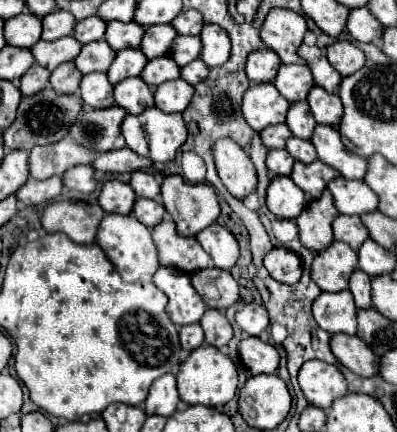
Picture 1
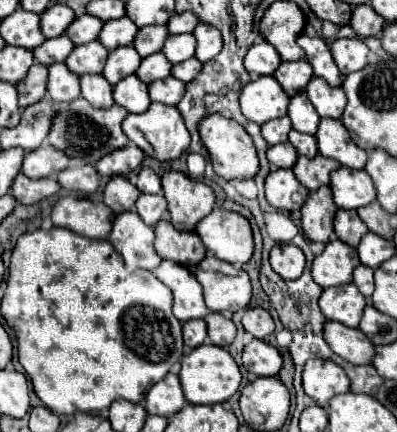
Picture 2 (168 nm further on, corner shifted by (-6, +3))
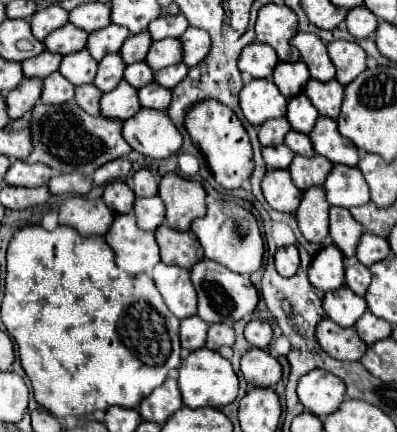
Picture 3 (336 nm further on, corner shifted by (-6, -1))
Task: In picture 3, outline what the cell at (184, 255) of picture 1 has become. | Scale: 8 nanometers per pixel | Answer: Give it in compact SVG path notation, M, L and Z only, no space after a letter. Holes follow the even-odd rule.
M160 224L154 230L154 236L160 246L162 262L166 262L166 264L182 266L182 268L190 270L196 262L200 262L204 258L202 246L192 230L180 232L180 230L174 230L166 224Z

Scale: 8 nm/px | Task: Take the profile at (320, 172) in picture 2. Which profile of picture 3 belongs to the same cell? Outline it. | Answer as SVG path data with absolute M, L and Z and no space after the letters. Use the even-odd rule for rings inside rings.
M294 156L294 162L290 164L290 174L294 184L300 190L308 190L312 186L322 186L326 180L326 174L332 170L332 162L322 158L322 156L312 156L312 158L304 158L304 156Z

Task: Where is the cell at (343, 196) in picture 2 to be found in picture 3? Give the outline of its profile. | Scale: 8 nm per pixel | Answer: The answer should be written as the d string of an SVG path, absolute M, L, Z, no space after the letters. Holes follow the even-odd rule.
M336 164L332 168L326 178L324 190L330 206L354 208L370 202L370 190L366 186L366 180L362 178L362 172L344 164Z

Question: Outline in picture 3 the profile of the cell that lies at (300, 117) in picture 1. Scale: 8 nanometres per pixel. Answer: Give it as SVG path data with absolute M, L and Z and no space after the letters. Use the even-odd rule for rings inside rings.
M298 94L290 98L286 118L294 130L310 134L314 128L314 122L318 120L318 110L314 110L314 104L306 98L306 94Z

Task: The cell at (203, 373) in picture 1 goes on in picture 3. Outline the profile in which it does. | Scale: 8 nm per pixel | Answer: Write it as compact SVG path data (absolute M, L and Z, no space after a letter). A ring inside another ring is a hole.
M208 348L194 350L186 360L182 360L178 386L182 392L184 404L190 408L204 408L204 406L222 408L222 406L234 402L238 396L238 376L236 376L230 360L222 358L218 352L208 350Z

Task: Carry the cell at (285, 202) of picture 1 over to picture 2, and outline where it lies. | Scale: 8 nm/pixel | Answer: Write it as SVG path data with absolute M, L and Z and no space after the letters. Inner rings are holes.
M274 170L266 178L266 200L280 210L302 208L308 190L296 180L292 170Z

